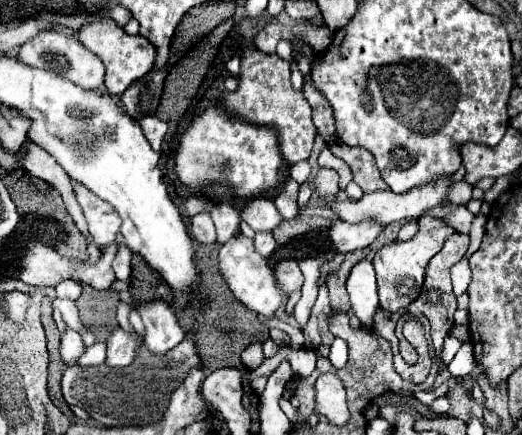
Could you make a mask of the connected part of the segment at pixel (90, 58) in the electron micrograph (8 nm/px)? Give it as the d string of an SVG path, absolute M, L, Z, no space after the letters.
M44 31L44 33L36 35L34 39L30 39L28 43L24 43L20 47L20 53L16 55L16 59L20 59L22 63L28 63L30 67L40 67L40 69L52 71L56 75L64 75L66 79L70 79L78 87L84 87L84 89L90 89L90 91L104 87L104 65L102 65L102 61L94 53L84 49L84 45L78 43L76 39L64 37L64 35L54 33L54 31Z

